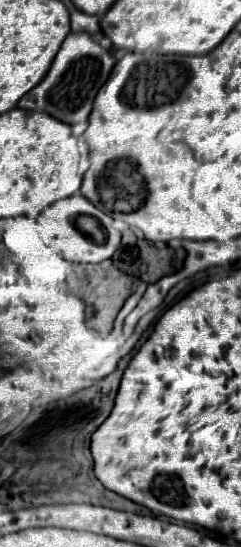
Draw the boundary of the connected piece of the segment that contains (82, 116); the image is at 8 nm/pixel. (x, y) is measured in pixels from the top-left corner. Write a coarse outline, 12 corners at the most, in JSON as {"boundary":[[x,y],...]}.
{"boundary":[[69,33],[47,77],[17,107],[87,121],[117,59]]}

